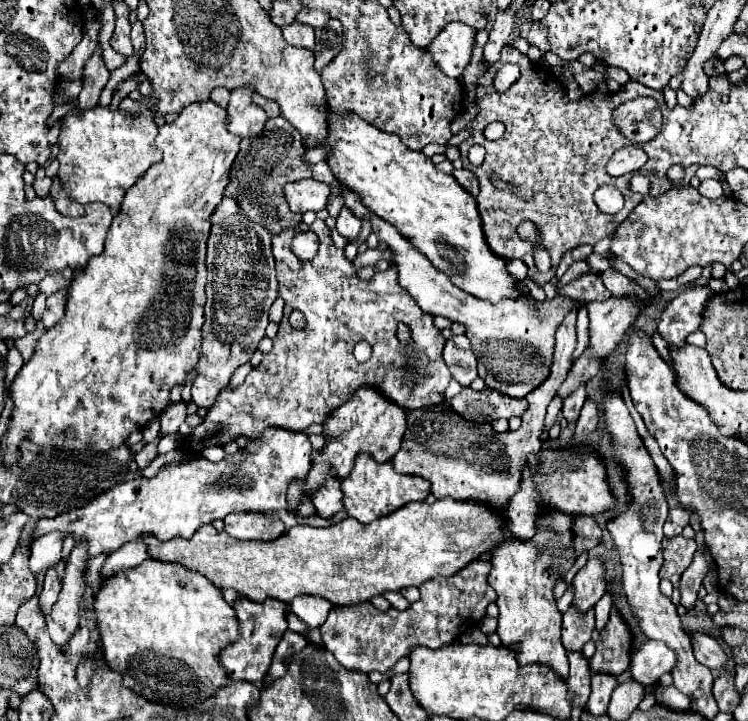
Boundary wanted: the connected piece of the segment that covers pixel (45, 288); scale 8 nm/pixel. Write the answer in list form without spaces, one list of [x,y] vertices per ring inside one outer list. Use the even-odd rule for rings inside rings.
[[[65,269],[63,273],[47,273],[47,277],[39,283],[39,293],[51,295],[53,291],[67,289],[71,279],[73,279],[73,271],[71,269]]]

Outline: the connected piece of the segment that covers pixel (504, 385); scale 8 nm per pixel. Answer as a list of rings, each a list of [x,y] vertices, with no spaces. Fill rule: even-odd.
[[[343,189],[343,195],[345,205],[357,217],[361,219],[367,217],[373,225],[373,233],[377,233],[379,239],[383,239],[387,247],[393,251],[395,263],[399,267],[399,285],[411,293],[417,305],[429,315],[449,317],[451,321],[463,323],[467,327],[465,335],[471,339],[473,353],[479,363],[479,377],[487,383],[487,387],[505,393],[509,397],[525,397],[547,379],[547,373],[551,373],[555,331],[569,311],[581,309],[581,303],[577,299],[561,295],[545,301],[535,301],[533,297],[519,297],[519,299],[503,299],[497,305],[491,301],[477,299],[465,293],[463,289],[455,287],[449,281],[449,277],[439,269],[435,269],[435,265],[431,265],[431,261],[423,257],[423,253],[411,247],[411,243],[399,231],[395,231],[393,225],[381,221],[375,213],[371,213],[353,191]]]

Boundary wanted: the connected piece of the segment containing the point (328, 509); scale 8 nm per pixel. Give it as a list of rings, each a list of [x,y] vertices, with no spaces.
[[[331,477],[319,491],[315,491],[313,495],[313,505],[315,505],[315,515],[323,517],[323,519],[331,519],[333,515],[337,515],[343,509],[343,497],[341,497],[341,489],[339,489],[339,479],[335,481],[335,477]]]

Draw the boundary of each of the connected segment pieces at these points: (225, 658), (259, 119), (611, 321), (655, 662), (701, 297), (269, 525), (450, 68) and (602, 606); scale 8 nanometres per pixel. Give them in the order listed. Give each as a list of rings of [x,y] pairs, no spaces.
[[[239,597],[233,605],[239,621],[239,641],[227,645],[225,649],[219,651],[219,661],[223,669],[227,671],[231,681],[249,681],[255,685],[261,685],[263,677],[267,675],[273,653],[277,643],[281,641],[283,633],[287,631],[287,613],[289,613],[289,603],[277,601],[277,599],[267,599],[261,603],[253,603],[251,599]]]
[[[235,89],[227,107],[227,129],[239,137],[257,137],[267,121],[261,107],[253,105],[251,89]]]
[[[607,299],[603,303],[599,301],[593,301],[593,303],[587,303],[587,313],[589,313],[589,333],[591,333],[591,341],[589,341],[589,347],[585,349],[585,353],[573,363],[567,379],[563,381],[563,385],[559,387],[557,395],[561,397],[567,397],[571,395],[581,383],[587,383],[591,377],[595,377],[599,373],[599,369],[603,367],[603,363],[607,361],[607,357],[615,351],[615,347],[621,343],[623,335],[627,333],[627,329],[633,325],[635,321],[635,315],[639,313],[641,305],[635,301],[635,299]]]
[[[643,641],[631,651],[631,677],[641,685],[653,685],[675,665],[675,653],[661,641]]]
[[[705,285],[689,287],[681,291],[661,313],[657,333],[667,341],[671,349],[681,349],[689,333],[695,333],[701,325],[701,313],[713,291]]]
[[[231,513],[223,521],[225,531],[235,539],[273,541],[285,533],[279,517],[267,517],[267,513]]]
[[[451,23],[445,25],[445,29],[427,47],[433,61],[447,77],[459,79],[463,69],[469,65],[475,33],[475,29],[463,23]]]
[[[605,595],[595,605],[595,629],[597,631],[601,631],[605,623],[609,621],[609,611],[611,611],[611,595]]]

